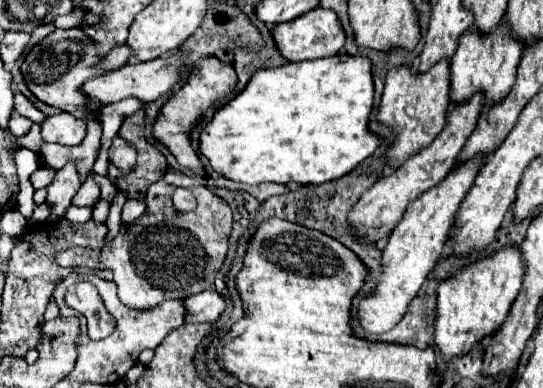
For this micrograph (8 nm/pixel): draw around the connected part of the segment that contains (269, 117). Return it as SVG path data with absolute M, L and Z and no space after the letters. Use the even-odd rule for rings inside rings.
M335 55L313 61L287 63L273 69L255 71L245 89L217 109L199 133L199 151L209 159L221 177L259 185L259 183L301 183L319 185L339 179L353 171L363 159L373 155L379 139L369 133L369 113L373 109L373 77L367 57Z

